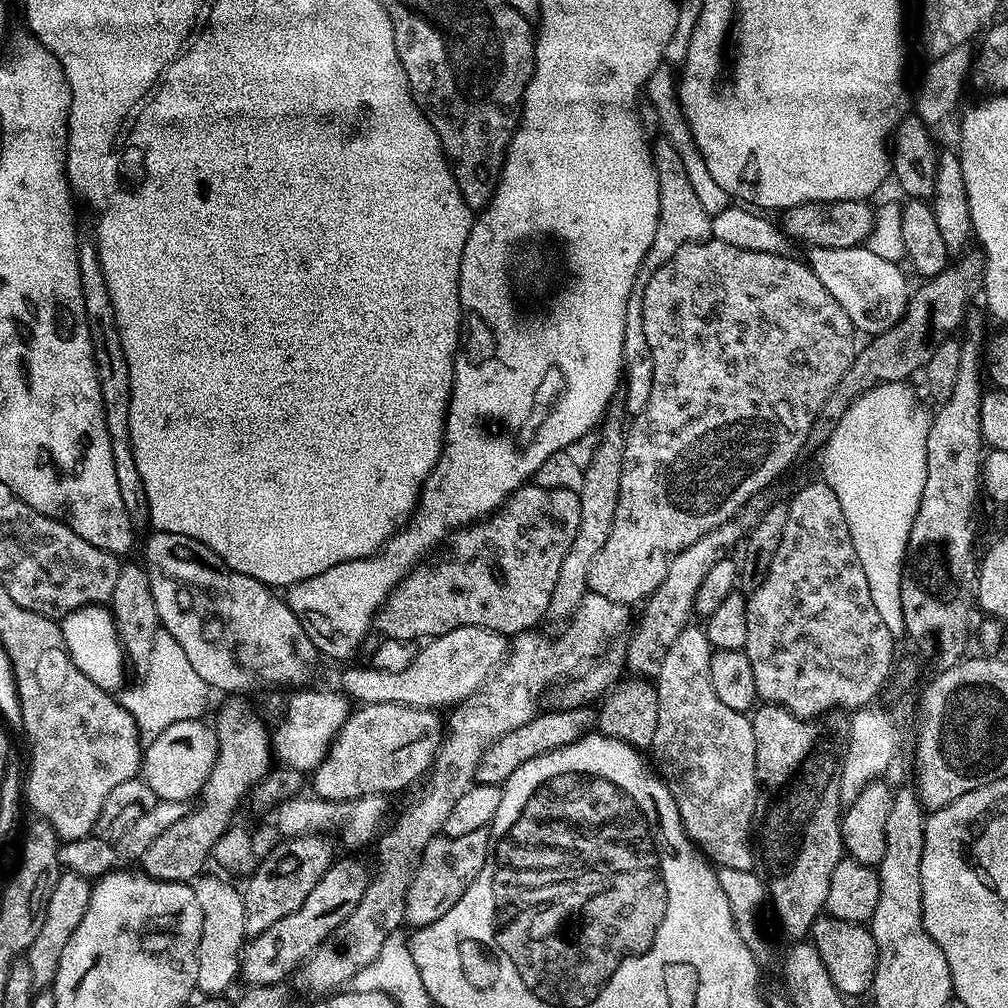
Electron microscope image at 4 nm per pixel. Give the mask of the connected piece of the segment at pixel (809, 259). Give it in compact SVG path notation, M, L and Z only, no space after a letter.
M867 246L859 248L807 249L806 263L812 273L834 294L834 302L846 310L857 333L875 334L890 330L904 316L908 305L910 287L899 263L887 261L871 252Z

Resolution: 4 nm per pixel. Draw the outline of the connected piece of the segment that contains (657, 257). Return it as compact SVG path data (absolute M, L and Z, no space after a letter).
M667 142L655 145L654 159L656 161L656 173L658 174L658 190L660 191L660 213L658 214L658 230L654 234L654 242L643 260L640 272L636 276L635 285L631 290L631 296L626 310L626 334L623 340L623 356L625 375L624 380L630 383L631 415L636 415L647 406L650 398L650 389L653 385L654 364L653 355L650 353L649 343L645 336L642 321L642 296L647 282L654 270L662 266L676 251L687 244L698 244L707 240L712 234L712 216L708 215L698 202L690 179L687 177L686 167L682 164L682 158L674 150L674 146Z

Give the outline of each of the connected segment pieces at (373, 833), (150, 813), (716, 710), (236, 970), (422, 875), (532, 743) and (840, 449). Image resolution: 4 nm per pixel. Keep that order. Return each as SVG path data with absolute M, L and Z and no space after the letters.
M301 794L275 805L270 815L272 824L276 827L277 837L291 838L337 832L346 847L364 848L372 839L373 843L381 835L385 827L384 819L388 816L388 800L387 795L358 796L354 800L322 800L312 794Z
M157 800L153 808L143 809L140 817L120 836L120 841L113 848L103 848L99 835L83 836L81 840L69 840L60 845L60 863L69 872L77 872L80 876L99 878L108 875L113 870L124 870L129 867L131 860L143 861L146 846L158 838L169 826L174 826L190 811L189 805L183 800Z
M684 627L682 634L678 634L678 642L674 642L674 646L670 646L670 654L666 654L666 658L664 659L664 667L662 669L662 681L664 680L664 692L662 688L662 744L664 740L664 753L660 756L660 768L658 767L658 772L664 783L668 785L670 794L678 806L678 814L682 818L682 826L697 849L703 852L713 865L719 866L720 868L753 870L756 863L753 816L755 814L758 783L755 774L755 744L752 721L745 713L730 710L730 706L725 706L718 698L718 694L714 694L714 686L710 682L710 662L712 661L714 649L703 627L692 627Z
M201 875L194 884L198 906L202 906L202 934L198 942L197 989L204 996L227 993L240 976L240 961L246 947L246 910L239 887L227 884L216 876Z
M488 828L473 830L461 836L438 835L428 843L412 876L410 890L404 899L404 918L413 929L424 928L427 924L438 922L454 902L458 902L466 889L488 860L490 851L490 832Z
M557 707L555 711L541 711L534 718L530 718L530 722L518 726L518 730L510 730L506 734L502 734L502 738L498 738L498 742L491 744L486 750L486 754L482 754L482 758L478 762L476 783L503 786L508 783L510 774L514 774L514 770L518 770L518 766L522 766L522 762L530 762L530 758L538 758L556 748L573 744L581 740L583 736L589 735L597 727L598 712L595 707Z
M908 382L879 384L862 394L846 410L846 414L842 414L822 449L823 483L834 490L842 505L842 514L846 514L846 526L854 542L854 554L858 554L858 562L862 562L862 571L866 573L866 582L870 586L870 598L874 598L874 607L882 622L886 622L886 630L893 633L898 628L893 614L899 614L902 610L900 571L904 569L910 530L922 502L922 486L926 486L926 438L932 425L930 412L920 405L910 385Z

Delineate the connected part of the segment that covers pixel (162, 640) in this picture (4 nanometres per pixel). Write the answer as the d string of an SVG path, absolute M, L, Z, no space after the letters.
M161 627L154 635L149 672L139 683L141 683L140 688L125 687L119 693L118 699L120 705L135 718L136 727L140 729L141 741L144 742L158 738L163 728L174 722L197 719L210 695L208 683L198 678L194 666L190 666L190 658L186 658L186 650L182 650L182 646L174 642L172 635Z

